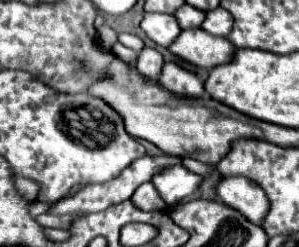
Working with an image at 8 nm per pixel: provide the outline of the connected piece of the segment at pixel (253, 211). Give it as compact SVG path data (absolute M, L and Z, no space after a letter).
M244 176L222 178L216 192L220 202L238 210L244 218L248 218L256 226L264 222L270 210L270 200L262 192L262 188L258 188L258 184L254 184L252 180L246 180Z

